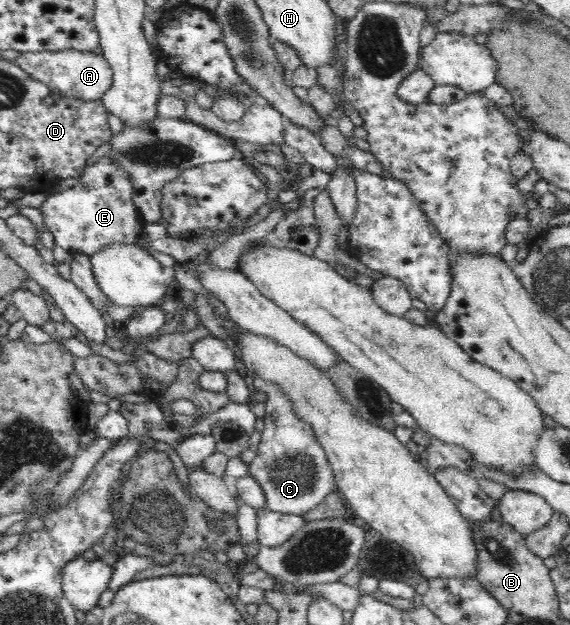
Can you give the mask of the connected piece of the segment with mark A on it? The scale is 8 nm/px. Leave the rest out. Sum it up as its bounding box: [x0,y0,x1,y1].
[16,49,113,102]

